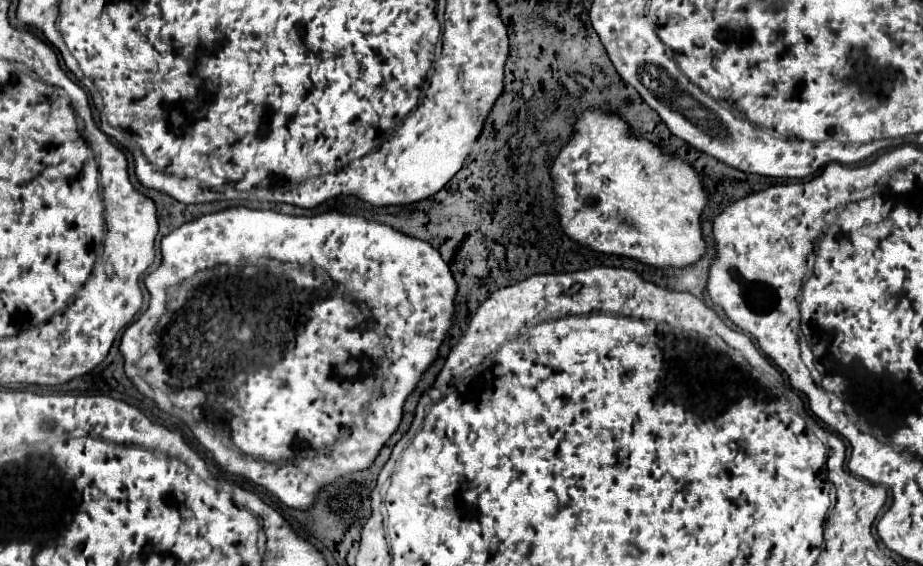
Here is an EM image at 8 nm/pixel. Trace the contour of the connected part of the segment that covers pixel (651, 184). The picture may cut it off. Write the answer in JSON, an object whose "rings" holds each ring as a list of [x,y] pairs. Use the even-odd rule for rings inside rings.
{"rings":[[[596,110],[584,112],[576,128],[578,134],[570,138],[568,146],[562,148],[552,166],[554,192],[558,196],[556,210],[562,230],[582,246],[598,252],[630,256],[648,266],[682,268],[694,264],[706,248],[700,230],[700,214],[708,200],[694,168],[680,158],[666,156],[648,140],[632,138],[628,134],[628,124],[618,116],[608,116]]]}

